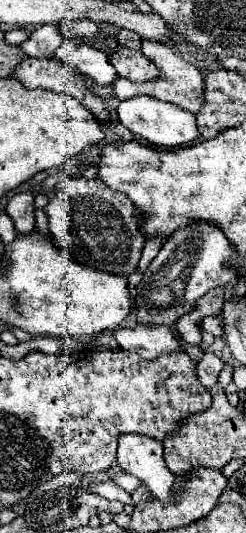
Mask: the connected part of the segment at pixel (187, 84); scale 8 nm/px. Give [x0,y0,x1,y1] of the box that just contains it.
[114,39,204,114]

